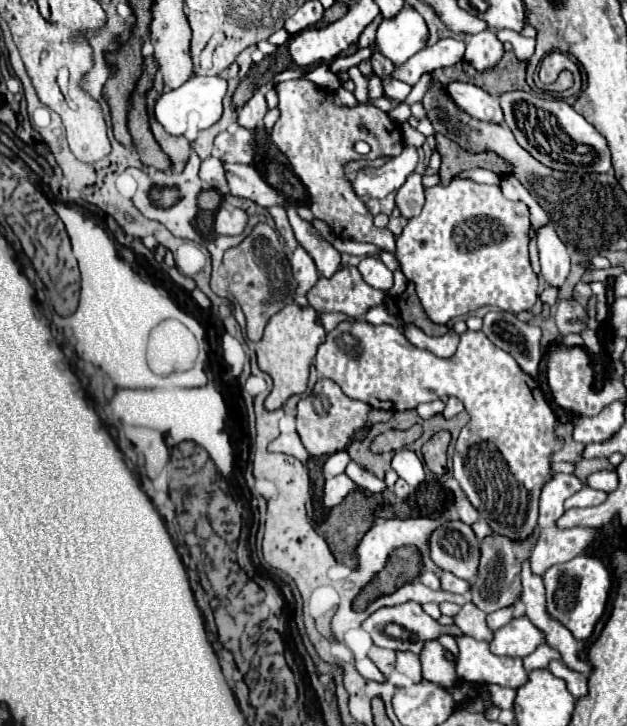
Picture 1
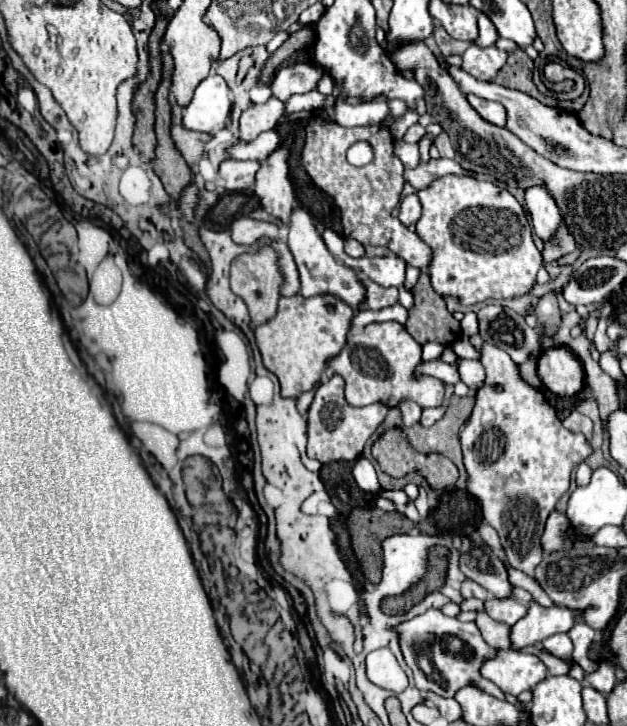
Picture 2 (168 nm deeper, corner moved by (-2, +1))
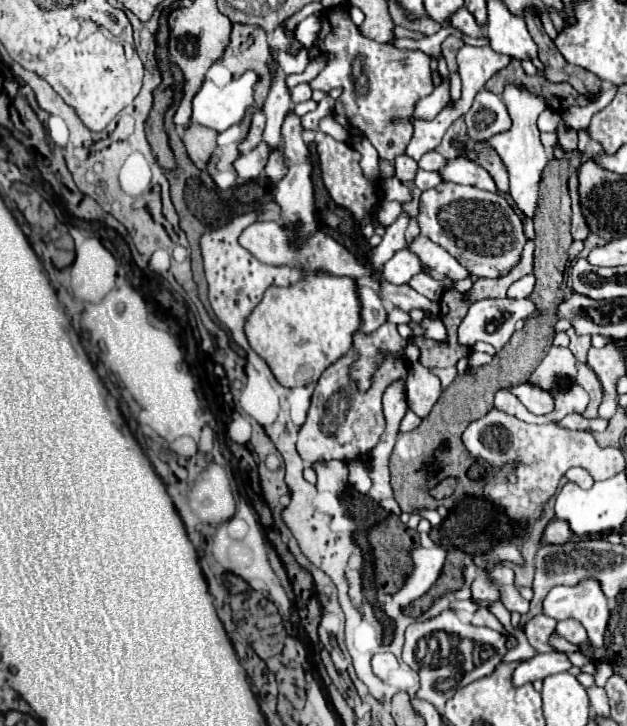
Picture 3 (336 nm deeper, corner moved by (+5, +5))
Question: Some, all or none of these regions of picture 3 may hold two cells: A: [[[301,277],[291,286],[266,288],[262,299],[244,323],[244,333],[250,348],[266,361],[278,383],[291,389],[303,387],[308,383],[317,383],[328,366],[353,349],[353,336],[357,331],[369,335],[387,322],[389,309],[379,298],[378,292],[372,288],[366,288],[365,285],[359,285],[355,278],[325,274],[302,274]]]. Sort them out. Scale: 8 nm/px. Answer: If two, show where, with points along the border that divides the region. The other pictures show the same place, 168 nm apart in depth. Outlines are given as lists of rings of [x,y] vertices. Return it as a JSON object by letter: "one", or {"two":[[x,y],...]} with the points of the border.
{"A":{"two":[[358,284],[356,289],[361,318],[359,330]]}}

